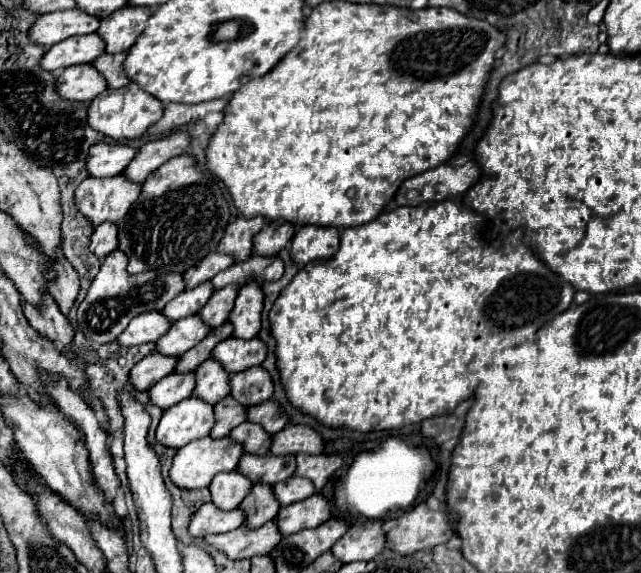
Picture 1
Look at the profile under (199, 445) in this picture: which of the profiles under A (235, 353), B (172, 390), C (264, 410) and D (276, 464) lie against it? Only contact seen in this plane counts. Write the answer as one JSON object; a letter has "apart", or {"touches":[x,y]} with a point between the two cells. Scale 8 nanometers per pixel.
{"A":"apart","B":"apart","C":"apart","D":{"touches":[239,460]}}

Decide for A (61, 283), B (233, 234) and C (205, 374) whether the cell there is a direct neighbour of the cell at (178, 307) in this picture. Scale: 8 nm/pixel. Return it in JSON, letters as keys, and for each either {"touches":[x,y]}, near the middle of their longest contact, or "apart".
{"A":"apart","B":"apart","C":"apart"}

